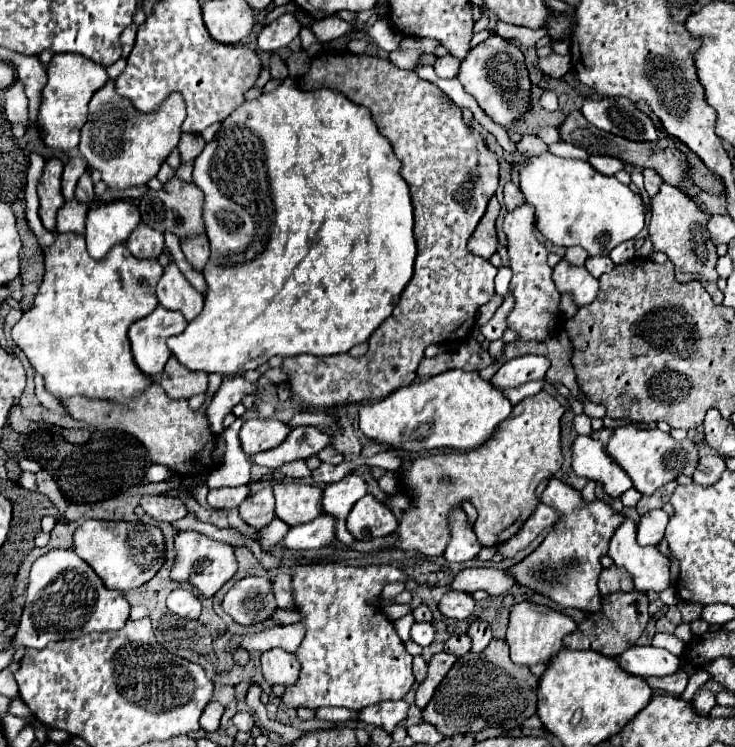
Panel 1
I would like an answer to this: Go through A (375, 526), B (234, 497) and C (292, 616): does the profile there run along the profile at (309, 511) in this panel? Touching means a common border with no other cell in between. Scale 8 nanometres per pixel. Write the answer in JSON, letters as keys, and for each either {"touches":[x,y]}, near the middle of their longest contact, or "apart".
{"A":"apart","B":"apart","C":"apart"}

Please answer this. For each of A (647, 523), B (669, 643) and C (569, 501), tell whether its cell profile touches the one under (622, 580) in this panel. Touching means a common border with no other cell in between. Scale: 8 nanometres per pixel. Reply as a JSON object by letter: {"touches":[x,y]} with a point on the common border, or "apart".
{"A":"apart","B":"apart","C":{"touches":[597,583]}}

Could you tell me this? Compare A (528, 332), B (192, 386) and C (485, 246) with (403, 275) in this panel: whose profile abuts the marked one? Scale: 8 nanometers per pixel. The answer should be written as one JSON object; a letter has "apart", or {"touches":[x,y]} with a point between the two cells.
{"A":"apart","B":{"touches":[188,368]},"C":"apart"}

